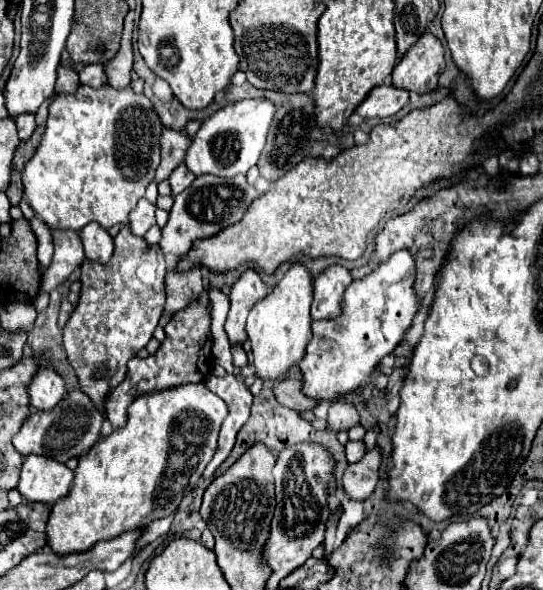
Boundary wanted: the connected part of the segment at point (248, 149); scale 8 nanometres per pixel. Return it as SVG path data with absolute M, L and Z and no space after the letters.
M266 97L228 103L226 107L218 109L212 117L208 117L206 123L202 123L202 127L194 135L194 141L186 153L184 163L194 175L204 173L212 173L218 177L234 177L238 173L246 175L250 167L258 165L274 115L276 103Z

